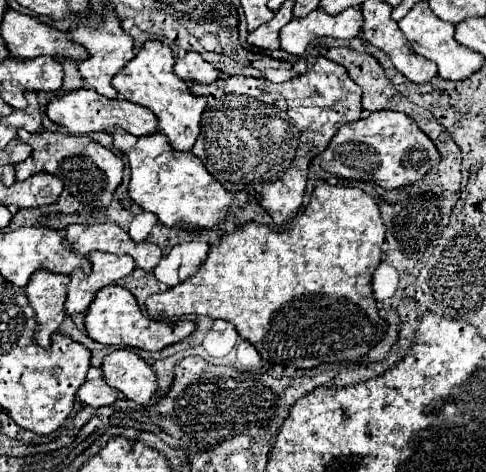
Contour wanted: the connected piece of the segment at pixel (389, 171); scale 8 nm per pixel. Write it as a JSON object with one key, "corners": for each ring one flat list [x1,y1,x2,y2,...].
{"corners":[[379,110,357,122,341,126,317,160,325,172,331,172,339,178,363,182,369,180,381,188,395,190,421,180,429,168,435,168,439,152,431,138,419,130,419,126,407,114]]}

